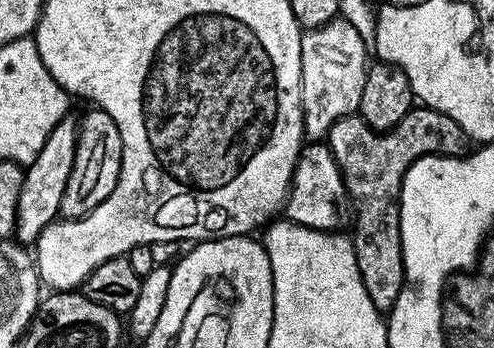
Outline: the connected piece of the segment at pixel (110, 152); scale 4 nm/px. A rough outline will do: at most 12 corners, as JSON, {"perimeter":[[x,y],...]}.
{"perimeter":[[109,113],[78,120],[59,206],[80,219],[113,193],[123,160]]}

